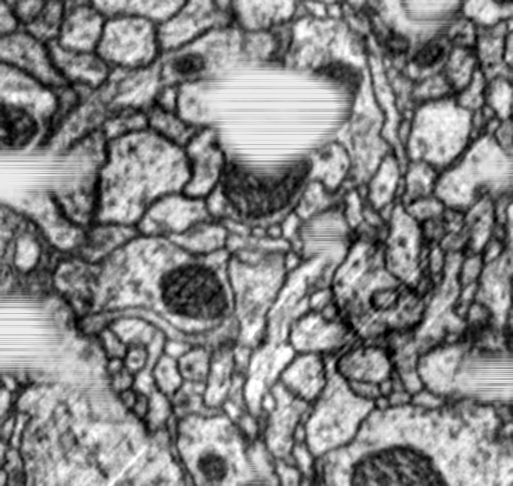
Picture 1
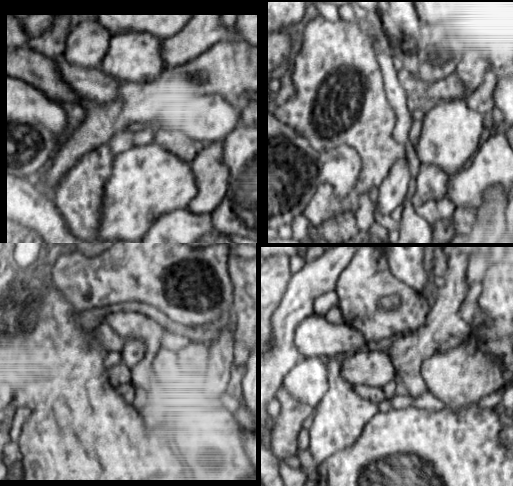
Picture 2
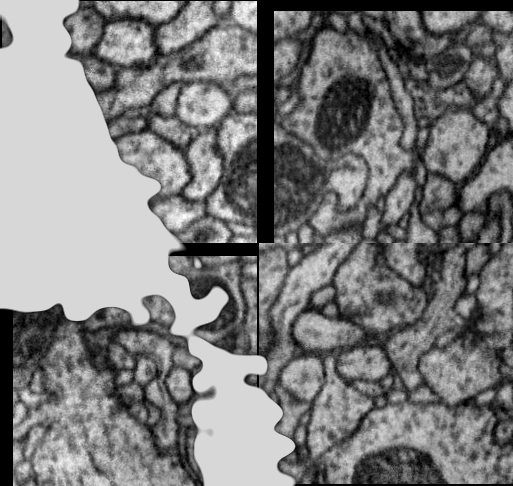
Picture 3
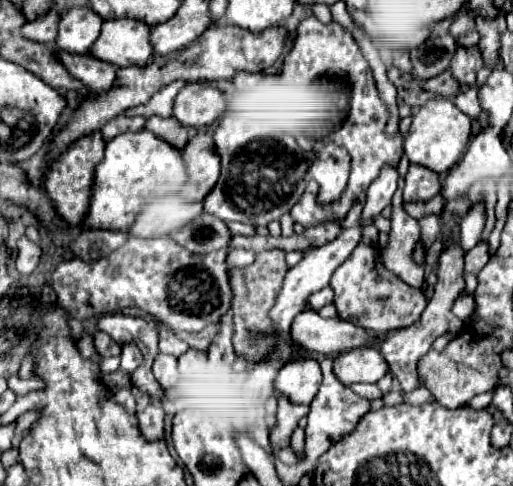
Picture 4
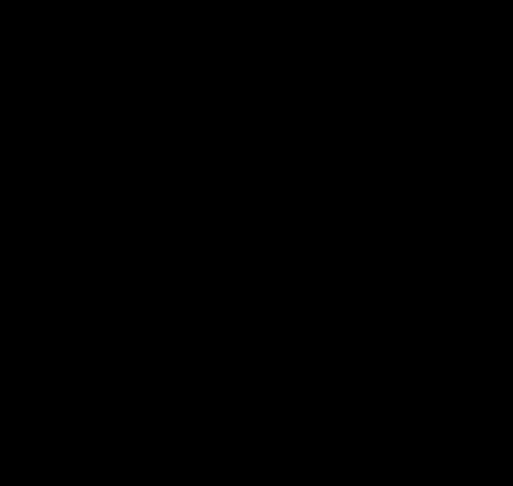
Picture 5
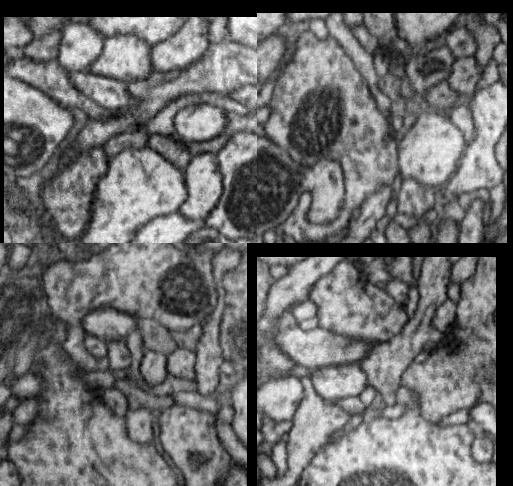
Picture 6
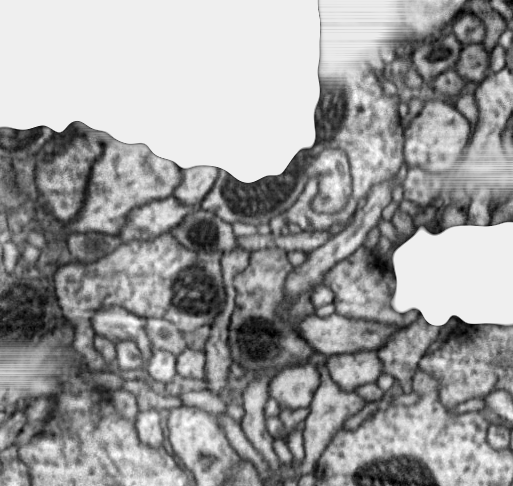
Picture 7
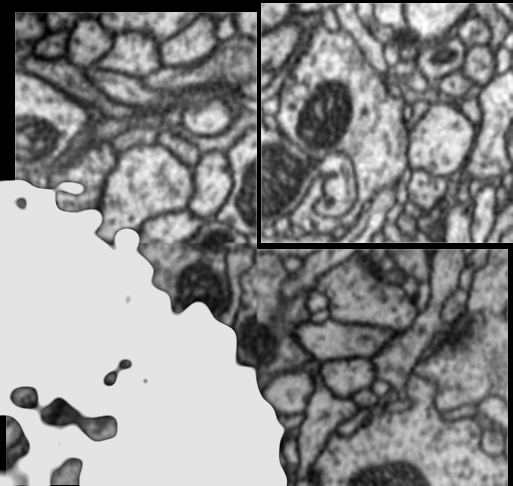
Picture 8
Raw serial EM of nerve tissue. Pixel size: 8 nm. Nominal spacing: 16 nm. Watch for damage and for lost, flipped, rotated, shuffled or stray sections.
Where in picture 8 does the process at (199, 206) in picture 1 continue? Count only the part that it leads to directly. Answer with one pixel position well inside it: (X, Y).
(159, 235)

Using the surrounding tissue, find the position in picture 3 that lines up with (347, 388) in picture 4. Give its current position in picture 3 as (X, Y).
(349, 386)

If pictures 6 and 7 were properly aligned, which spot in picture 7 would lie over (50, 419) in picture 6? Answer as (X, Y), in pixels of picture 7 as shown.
(60, 419)

